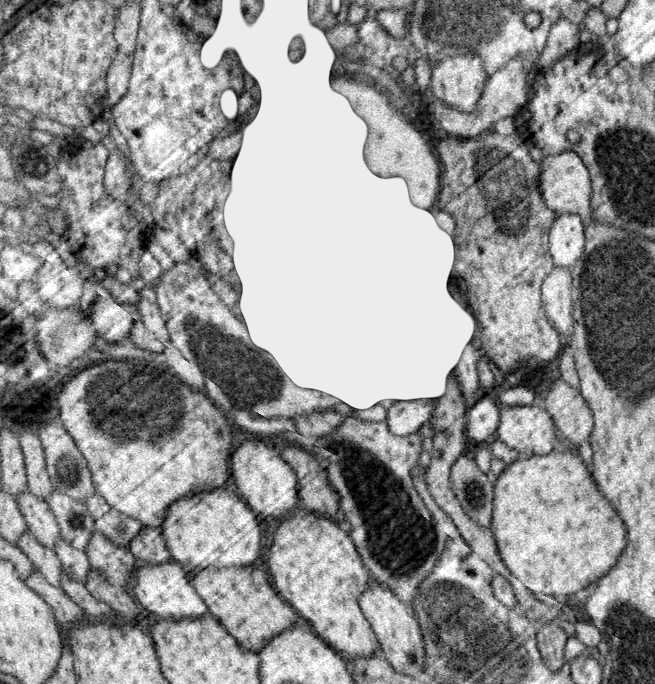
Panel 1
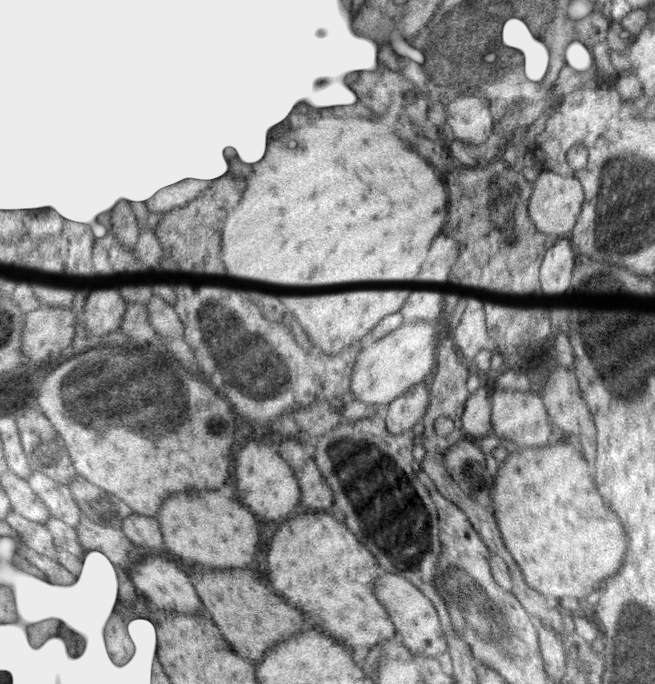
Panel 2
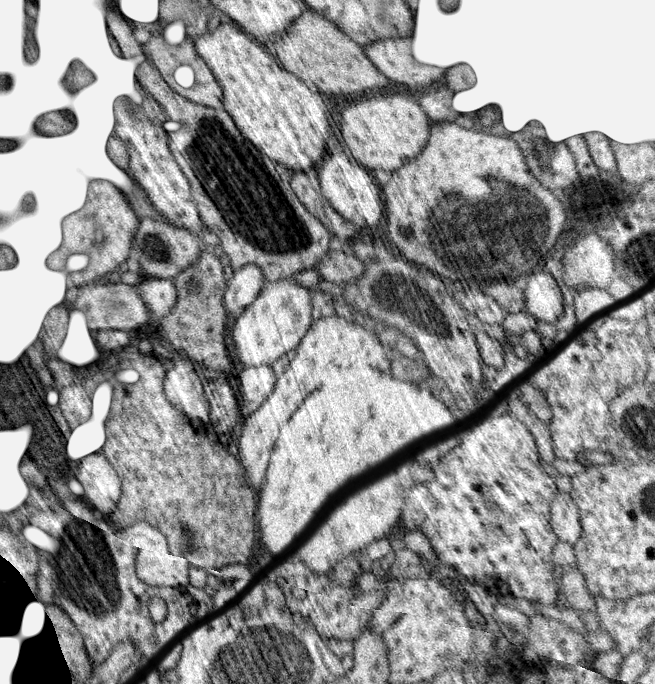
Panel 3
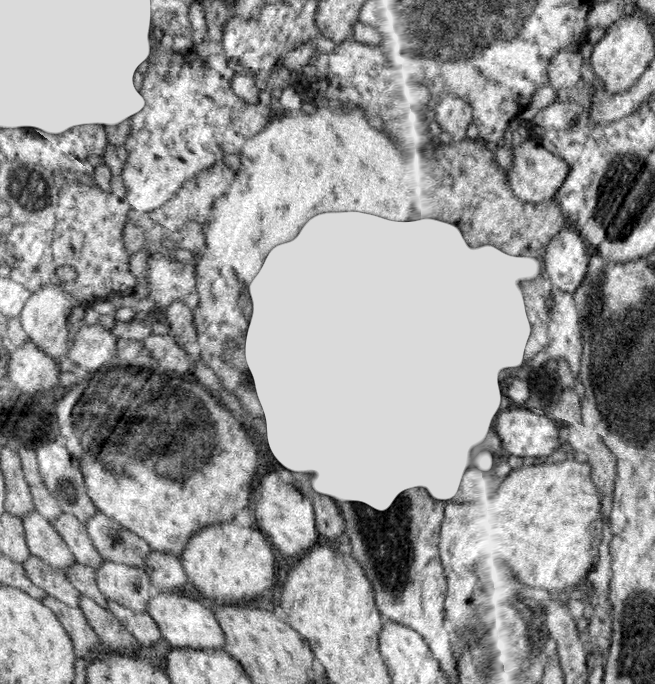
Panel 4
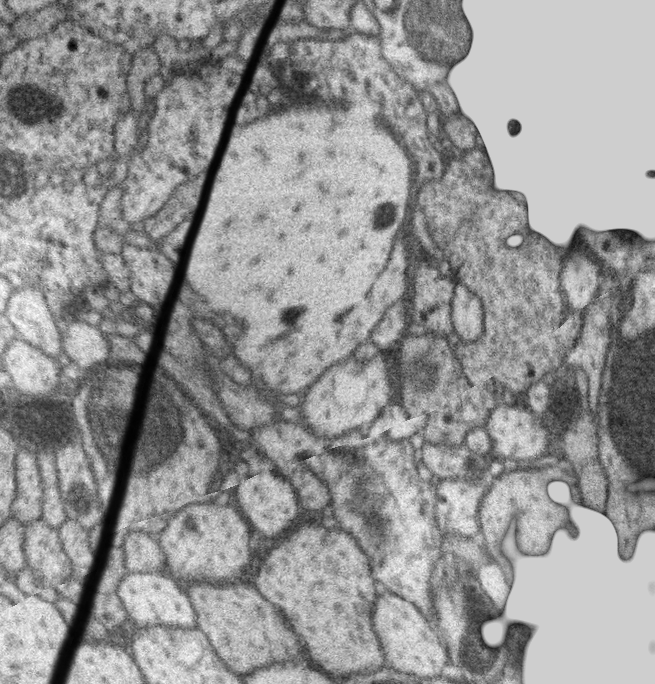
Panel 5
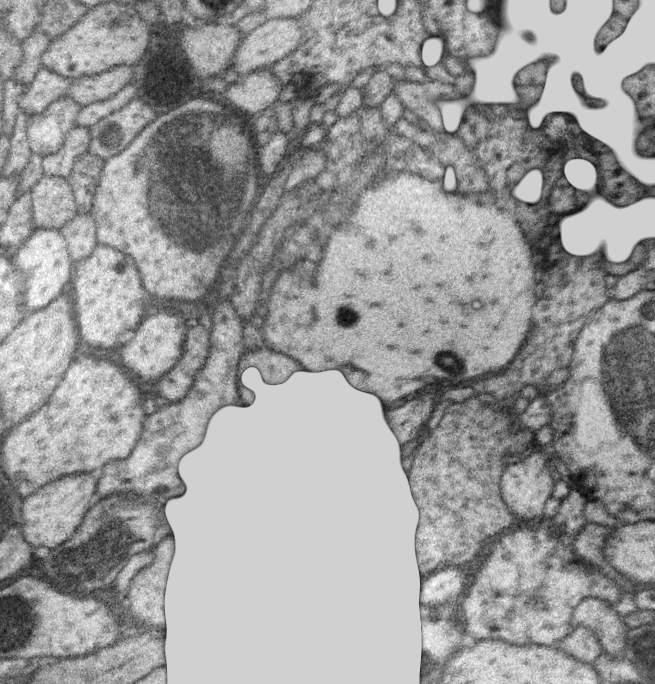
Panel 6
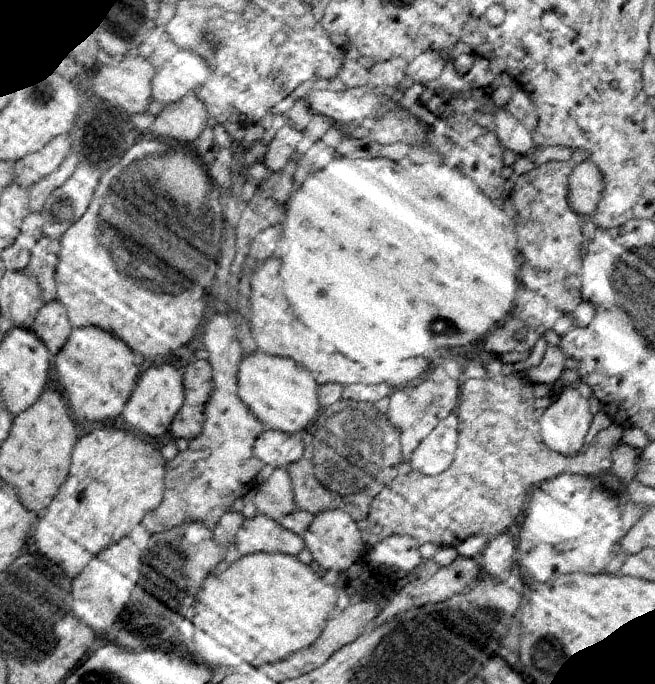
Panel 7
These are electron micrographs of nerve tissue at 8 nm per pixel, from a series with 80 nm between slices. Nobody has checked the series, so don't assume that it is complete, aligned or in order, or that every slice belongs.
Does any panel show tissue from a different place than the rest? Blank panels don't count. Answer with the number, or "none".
none

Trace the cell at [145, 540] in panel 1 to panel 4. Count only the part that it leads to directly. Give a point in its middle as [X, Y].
[167, 570]

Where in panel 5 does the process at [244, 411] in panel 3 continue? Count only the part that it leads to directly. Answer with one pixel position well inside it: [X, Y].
[393, 330]

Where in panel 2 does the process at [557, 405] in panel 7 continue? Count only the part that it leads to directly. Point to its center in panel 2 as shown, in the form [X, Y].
[557, 204]

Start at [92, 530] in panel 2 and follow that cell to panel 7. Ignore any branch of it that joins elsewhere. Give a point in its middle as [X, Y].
[19, 297]

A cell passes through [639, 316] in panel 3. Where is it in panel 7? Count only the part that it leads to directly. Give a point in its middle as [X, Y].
[189, 25]

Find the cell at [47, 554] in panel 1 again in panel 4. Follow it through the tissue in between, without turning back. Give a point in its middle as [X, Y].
[55, 583]

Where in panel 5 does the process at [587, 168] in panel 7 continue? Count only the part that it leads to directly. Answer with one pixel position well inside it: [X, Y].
[330, 8]

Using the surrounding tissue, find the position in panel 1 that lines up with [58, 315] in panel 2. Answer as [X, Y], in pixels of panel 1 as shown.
[64, 326]

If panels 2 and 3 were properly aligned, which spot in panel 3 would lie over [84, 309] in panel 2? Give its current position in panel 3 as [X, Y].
[559, 303]

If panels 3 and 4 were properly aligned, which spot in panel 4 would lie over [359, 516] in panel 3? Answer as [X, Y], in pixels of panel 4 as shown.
[300, 134]

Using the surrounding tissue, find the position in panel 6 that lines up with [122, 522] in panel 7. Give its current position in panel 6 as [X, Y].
[84, 464]

